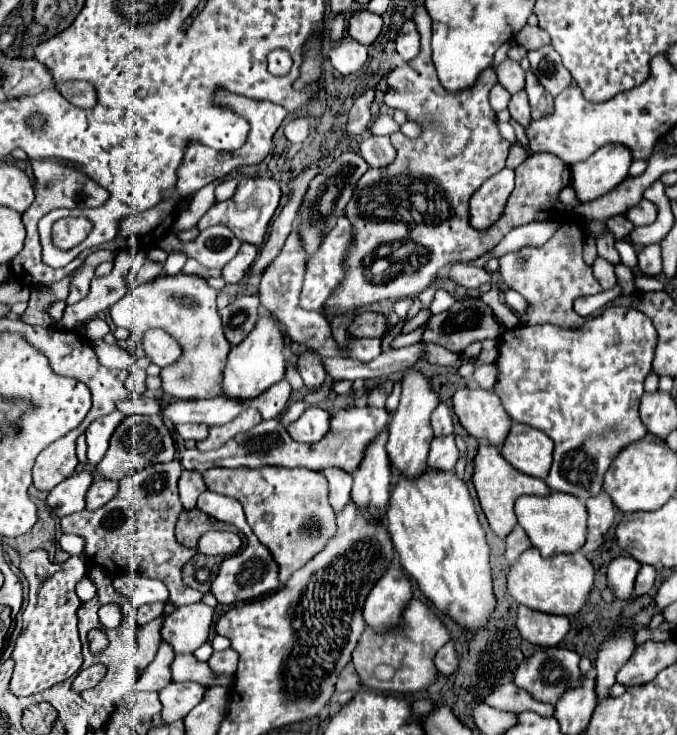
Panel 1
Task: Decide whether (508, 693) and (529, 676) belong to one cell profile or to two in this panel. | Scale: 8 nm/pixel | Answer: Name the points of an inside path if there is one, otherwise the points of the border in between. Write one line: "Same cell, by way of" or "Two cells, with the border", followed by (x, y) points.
Two cells, with the border (513, 682), (516, 687), (523, 689), (533, 698), (536, 698), (536, 701), (549, 703), (554, 706)

